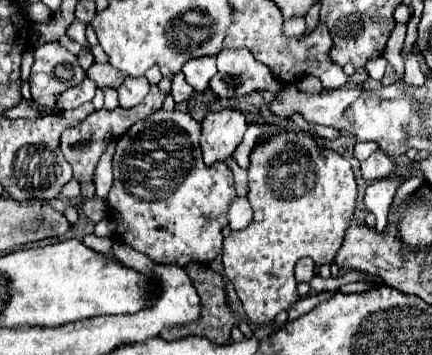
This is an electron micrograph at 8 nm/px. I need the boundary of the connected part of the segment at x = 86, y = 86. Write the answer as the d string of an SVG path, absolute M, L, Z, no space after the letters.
M85 78L79 86L69 88L69 90L65 90L65 92L61 94L61 98L59 98L59 108L61 108L61 110L77 108L77 106L81 106L81 104L93 100L95 90L97 90L97 86L95 86L89 78Z

